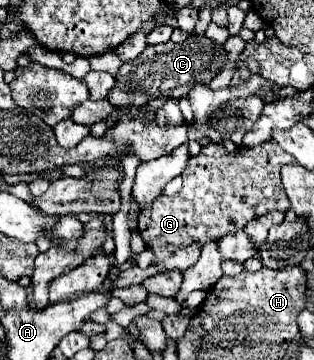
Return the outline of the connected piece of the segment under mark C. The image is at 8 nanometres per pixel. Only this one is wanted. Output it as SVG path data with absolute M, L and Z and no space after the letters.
M190 35L184 43L162 43L148 45L144 53L134 63L124 63L120 75L116 77L116 85L110 91L108 99L118 105L146 105L152 97L186 97L188 91L196 85L208 85L210 79L222 69L226 63L224 47L218 47L214 41L202 35Z

